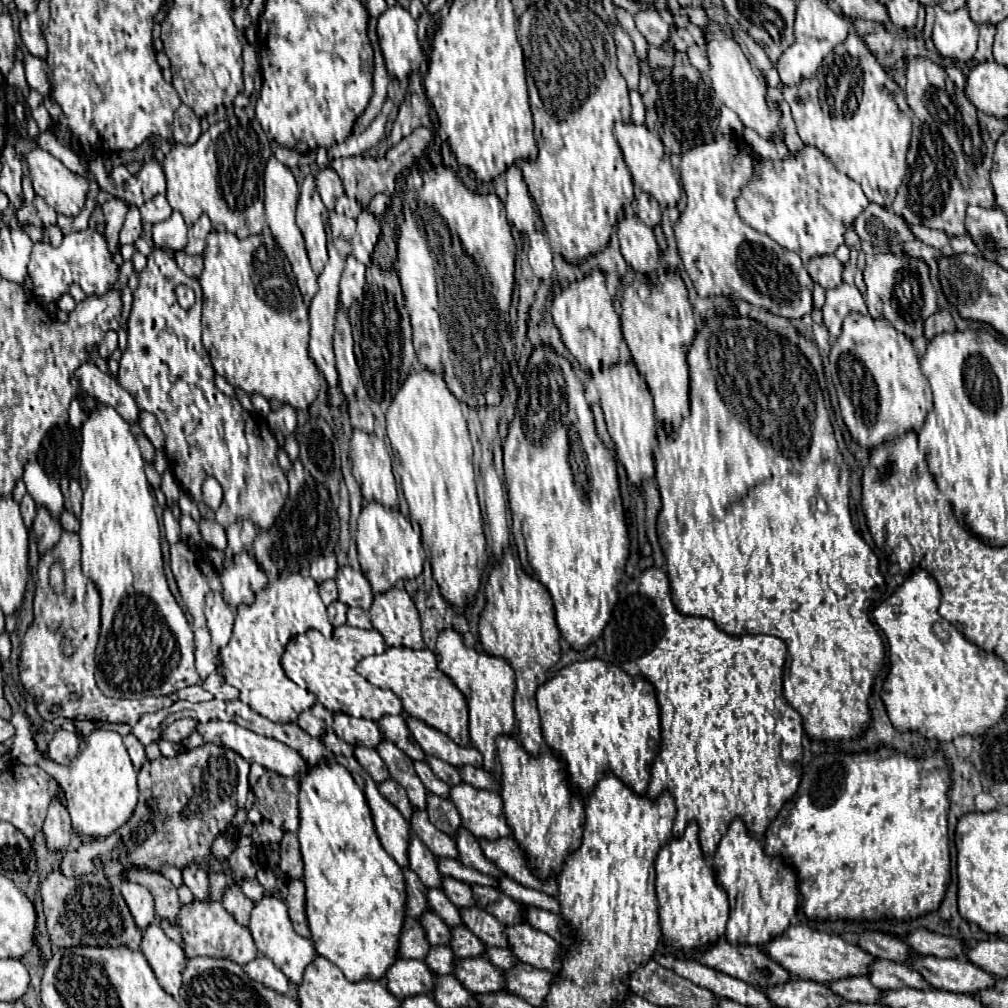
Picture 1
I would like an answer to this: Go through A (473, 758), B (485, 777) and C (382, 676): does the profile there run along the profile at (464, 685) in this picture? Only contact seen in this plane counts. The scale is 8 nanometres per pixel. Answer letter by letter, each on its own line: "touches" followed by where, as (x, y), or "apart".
A: touches (480, 753)
B: touches (487, 770)
C: touches (460, 692)

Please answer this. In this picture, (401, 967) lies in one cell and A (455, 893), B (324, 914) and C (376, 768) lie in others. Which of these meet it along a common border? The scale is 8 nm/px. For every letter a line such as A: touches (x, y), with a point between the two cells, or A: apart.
A: apart
B: touches (388, 967)
C: apart

